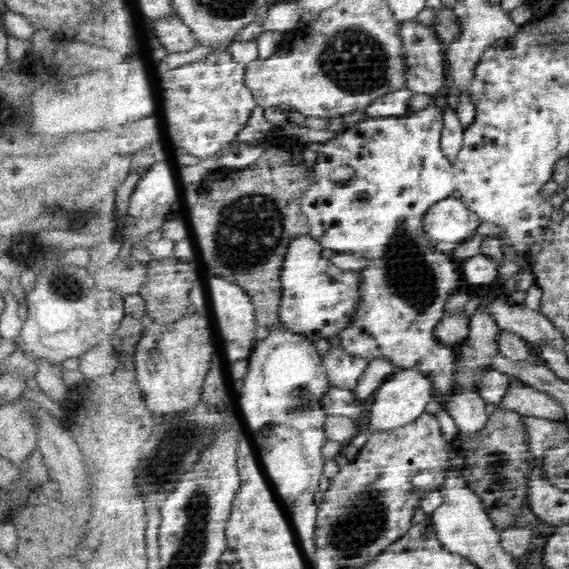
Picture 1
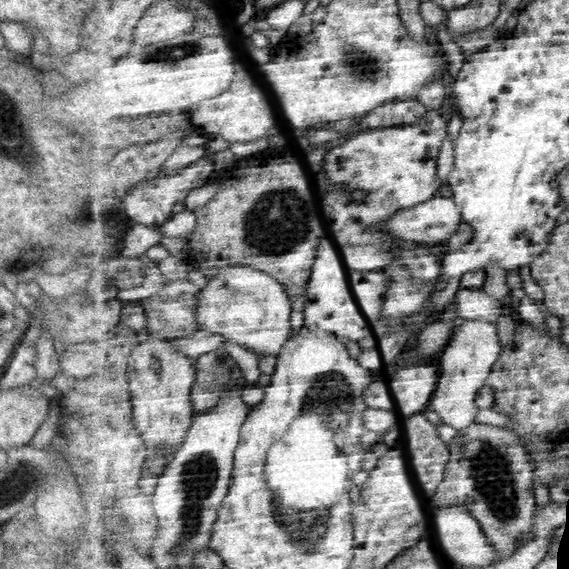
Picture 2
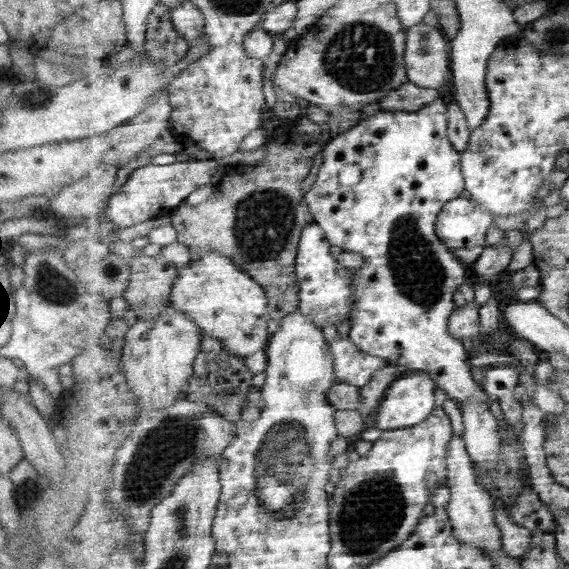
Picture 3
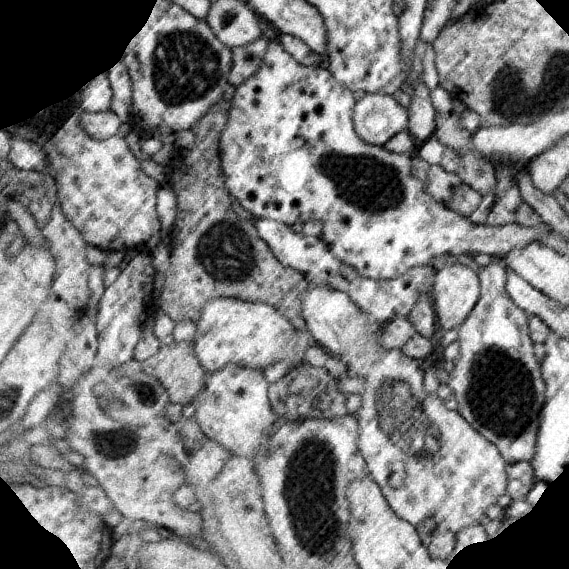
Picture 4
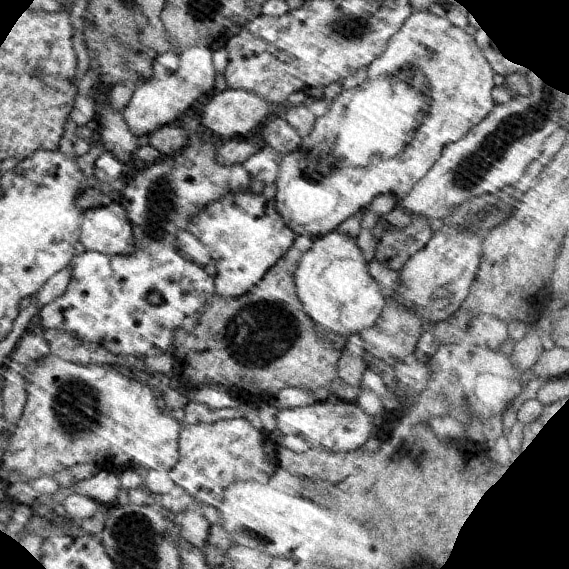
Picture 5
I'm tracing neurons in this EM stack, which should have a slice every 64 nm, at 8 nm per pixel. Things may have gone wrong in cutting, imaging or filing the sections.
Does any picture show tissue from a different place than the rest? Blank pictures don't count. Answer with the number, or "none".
none

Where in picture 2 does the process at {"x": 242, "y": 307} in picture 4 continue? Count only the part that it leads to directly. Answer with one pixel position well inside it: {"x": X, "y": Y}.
{"x": 248, "y": 308}

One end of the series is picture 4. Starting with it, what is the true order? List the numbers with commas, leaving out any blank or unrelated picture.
4, 3, 1, 5, 2

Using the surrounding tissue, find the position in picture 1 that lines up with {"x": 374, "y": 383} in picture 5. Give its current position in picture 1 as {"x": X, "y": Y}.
{"x": 158, "y": 250}

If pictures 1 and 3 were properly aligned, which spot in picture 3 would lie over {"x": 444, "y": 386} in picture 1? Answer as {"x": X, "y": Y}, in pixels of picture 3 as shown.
{"x": 453, "y": 383}

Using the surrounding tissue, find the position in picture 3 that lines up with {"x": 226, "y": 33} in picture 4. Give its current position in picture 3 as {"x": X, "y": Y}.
{"x": 412, "y": 60}

